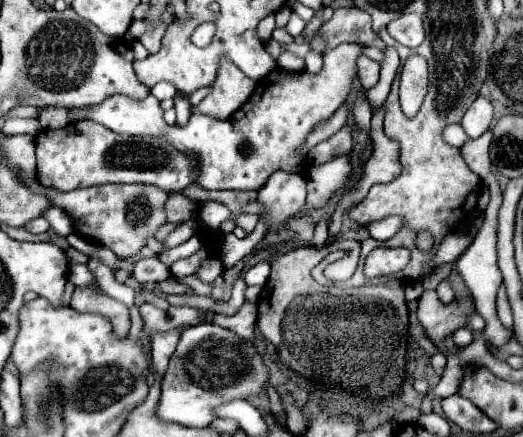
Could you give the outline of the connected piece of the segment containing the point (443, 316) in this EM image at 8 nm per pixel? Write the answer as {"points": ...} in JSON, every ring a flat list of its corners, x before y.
{"points":[[425,290,418,300,418,320,435,346,465,326,465,314,469,312,475,312,471,298,457,298,453,304,436,304,436,291]]}

